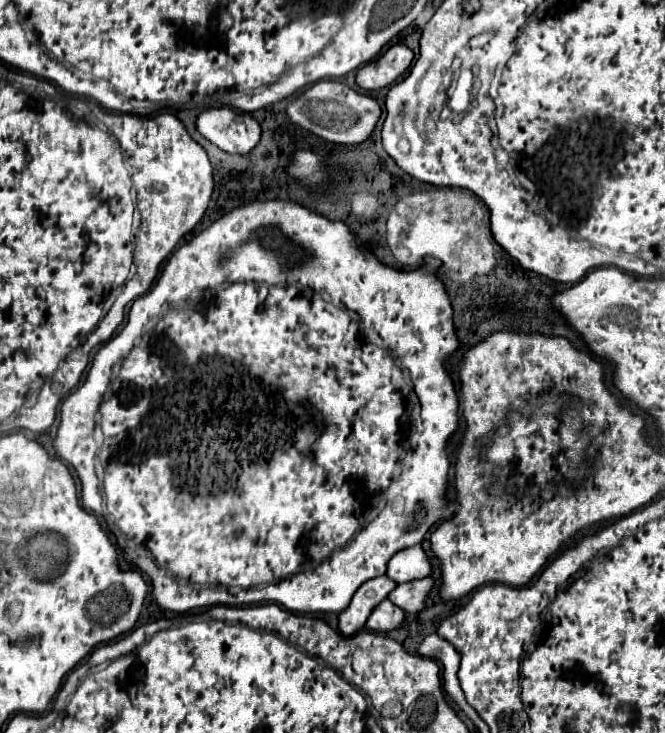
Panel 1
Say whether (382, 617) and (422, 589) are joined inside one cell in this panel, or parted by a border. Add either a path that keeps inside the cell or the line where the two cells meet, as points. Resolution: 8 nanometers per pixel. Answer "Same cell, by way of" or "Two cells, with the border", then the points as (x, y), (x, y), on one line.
Two cells, with the border (388, 599), (391, 600), (391, 602), (394, 602), (397, 606), (399, 606), (399, 608), (405, 610), (405, 612), (408, 614)

